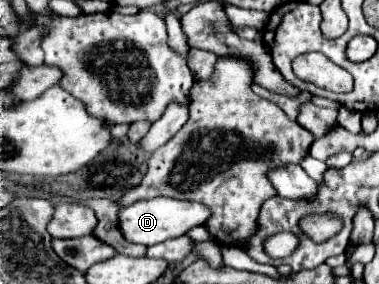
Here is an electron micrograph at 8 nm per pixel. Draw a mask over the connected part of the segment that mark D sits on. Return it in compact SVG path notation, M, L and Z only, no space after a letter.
M152 198L152 200L138 200L126 208L120 210L120 230L124 232L126 240L132 240L136 244L154 246L168 238L184 236L194 226L206 224L210 218L210 208L200 202L190 200L176 200L176 198Z

